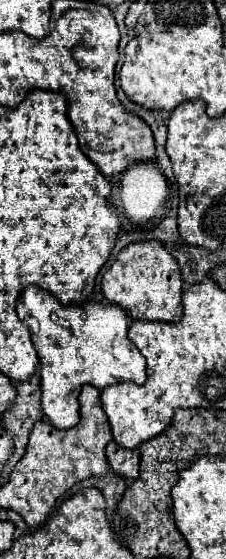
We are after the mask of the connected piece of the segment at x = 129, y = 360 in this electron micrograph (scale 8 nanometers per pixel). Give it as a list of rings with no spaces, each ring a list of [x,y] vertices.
[[[30,285],[20,295],[16,313],[20,321],[28,327],[32,345],[38,353],[42,409],[54,427],[70,429],[78,425],[78,395],[82,391],[82,385],[86,383],[100,389],[118,381],[132,381],[136,385],[144,385],[144,357],[128,341],[130,317],[122,307],[94,301],[82,305],[60,305],[54,295]]]

